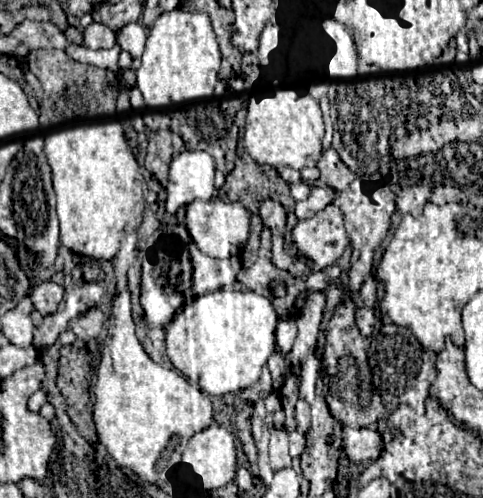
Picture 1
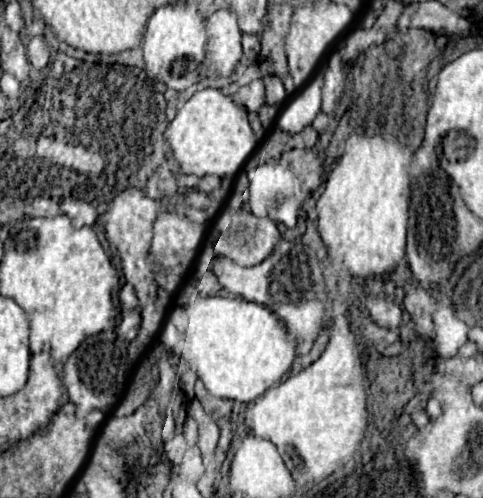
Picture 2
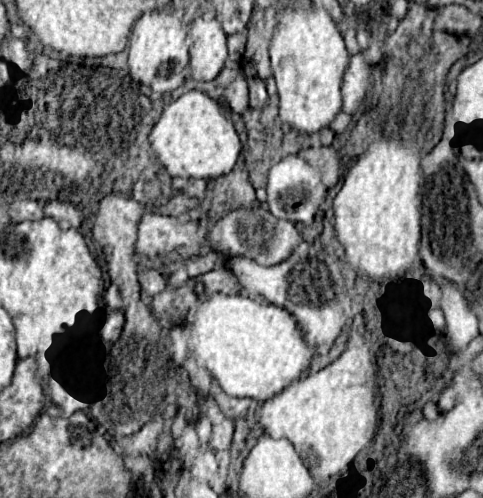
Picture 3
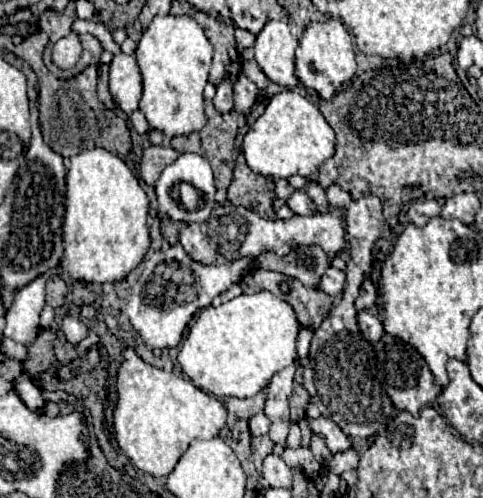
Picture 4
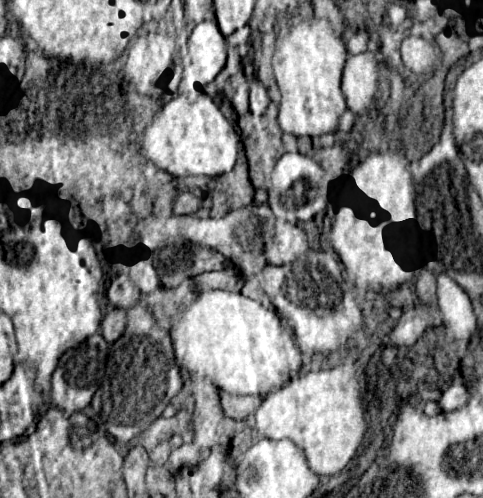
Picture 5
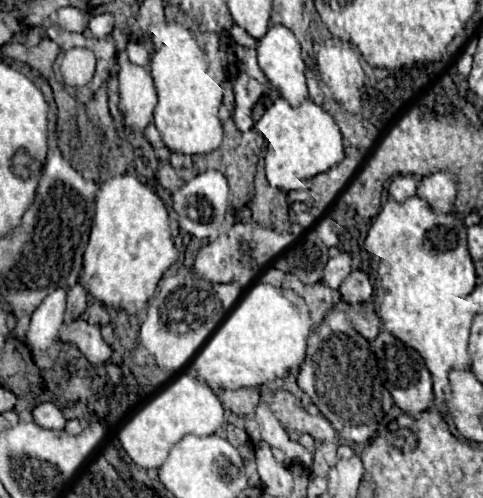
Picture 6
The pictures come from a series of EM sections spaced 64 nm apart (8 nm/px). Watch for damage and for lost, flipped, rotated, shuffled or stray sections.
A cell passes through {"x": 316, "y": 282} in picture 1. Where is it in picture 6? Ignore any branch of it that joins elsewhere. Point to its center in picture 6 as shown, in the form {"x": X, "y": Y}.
{"x": 337, "y": 268}

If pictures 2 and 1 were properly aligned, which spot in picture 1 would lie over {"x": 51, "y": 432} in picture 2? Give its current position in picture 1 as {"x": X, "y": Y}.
{"x": 448, "y": 429}

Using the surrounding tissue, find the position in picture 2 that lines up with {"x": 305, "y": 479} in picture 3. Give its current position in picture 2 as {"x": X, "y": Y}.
{"x": 289, "y": 481}

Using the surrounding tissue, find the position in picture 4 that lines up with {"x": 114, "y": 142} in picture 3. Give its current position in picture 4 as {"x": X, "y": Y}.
{"x": 368, "y": 142}

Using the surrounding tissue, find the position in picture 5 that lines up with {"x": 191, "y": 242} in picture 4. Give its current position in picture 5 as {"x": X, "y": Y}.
{"x": 291, "y": 242}

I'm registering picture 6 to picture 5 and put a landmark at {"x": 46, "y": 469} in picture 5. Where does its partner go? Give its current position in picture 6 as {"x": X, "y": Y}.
{"x": 440, "y": 471}

